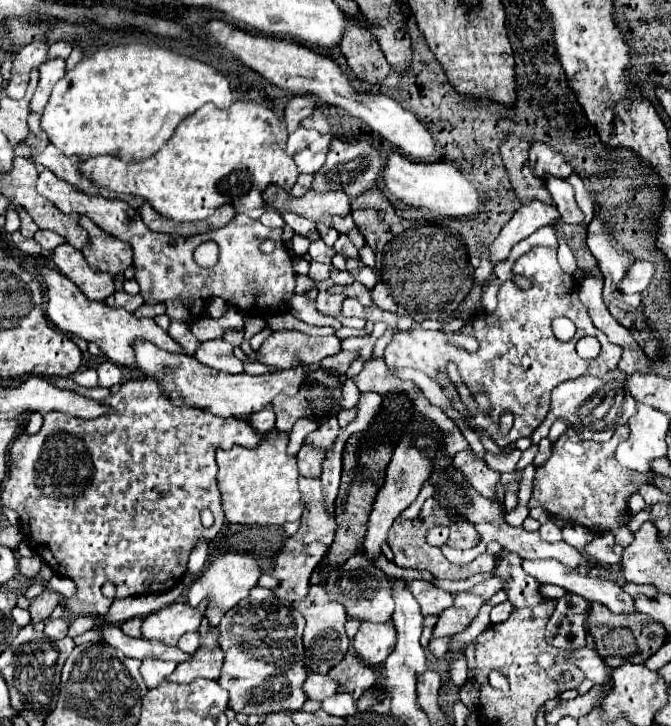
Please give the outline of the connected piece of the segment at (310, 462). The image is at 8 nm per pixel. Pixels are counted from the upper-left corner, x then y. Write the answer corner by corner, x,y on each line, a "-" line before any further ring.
302,446
298,456
298,470
302,476
306,478
320,478
320,464
324,460
324,450
322,448
314,448
314,446

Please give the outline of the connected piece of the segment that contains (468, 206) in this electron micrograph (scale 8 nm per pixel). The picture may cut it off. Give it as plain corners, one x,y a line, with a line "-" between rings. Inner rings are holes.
390,150
382,176
390,194
406,206
426,208
448,218
466,218
480,208
480,196
474,186
448,162
412,162
400,152

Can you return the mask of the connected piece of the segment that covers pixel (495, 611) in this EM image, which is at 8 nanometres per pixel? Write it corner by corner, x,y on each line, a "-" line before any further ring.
508,600
506,602
496,605
490,612
491,623
494,625
503,622
508,618
512,610
513,606

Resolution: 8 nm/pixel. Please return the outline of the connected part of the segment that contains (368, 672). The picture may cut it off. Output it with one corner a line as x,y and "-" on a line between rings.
348,652
342,662
334,664
328,676
338,682
338,692
348,692
354,700
376,684
376,668
368,666
352,652

